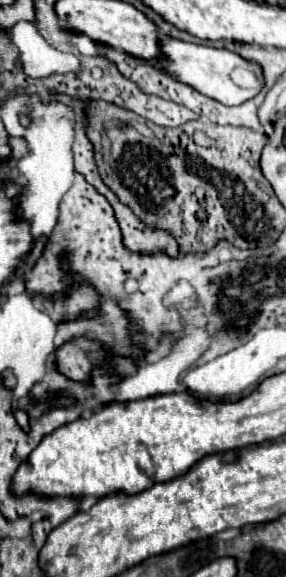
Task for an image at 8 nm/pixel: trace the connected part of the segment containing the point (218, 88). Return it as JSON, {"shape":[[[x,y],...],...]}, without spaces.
{"shape":[[[162,39],[160,41],[160,55],[162,57],[158,61],[154,61],[154,65],[162,73],[174,77],[180,83],[194,87],[202,95],[212,97],[224,105],[240,105],[246,99],[252,99],[254,95],[258,95],[264,85],[262,69],[256,63],[246,61],[228,49],[186,43],[180,39]]]}

